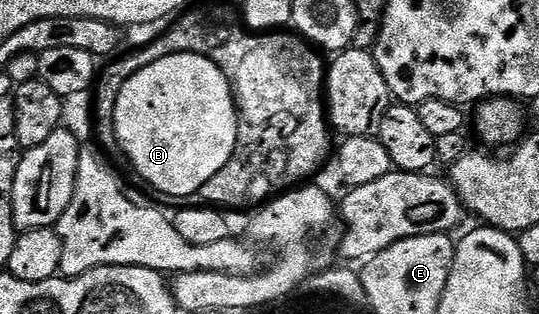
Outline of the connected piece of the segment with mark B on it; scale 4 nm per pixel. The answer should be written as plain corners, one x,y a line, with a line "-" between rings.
174,54
173,56
165,56
161,60
153,60
153,64
149,64
149,68
141,68
141,72
137,72
137,76
129,76
129,80
125,80
125,84
121,88
121,96
117,96
114,141
119,142
124,156
131,161
132,168
153,189
160,190
161,193
168,194
171,198
190,200
193,192
204,189
208,185
206,182
212,181
214,183
218,179
220,172
232,165
231,157
237,144
239,119
239,111
235,108
235,93
231,91
231,82
221,72
221,68
217,68
217,64
213,64
213,60
209,60
200,54

